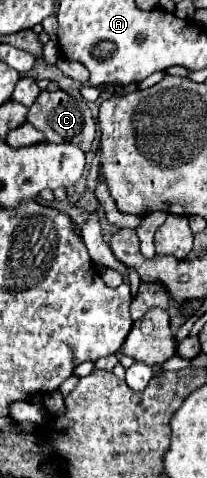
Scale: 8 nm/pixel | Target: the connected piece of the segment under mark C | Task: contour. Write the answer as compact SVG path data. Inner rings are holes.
M42 91L38 101L28 111L28 123L32 123L38 131L42 131L48 143L72 143L72 145L78 145L84 153L90 151L90 145L96 133L96 125L88 105L84 101L72 99L64 91L54 91L54 93Z

